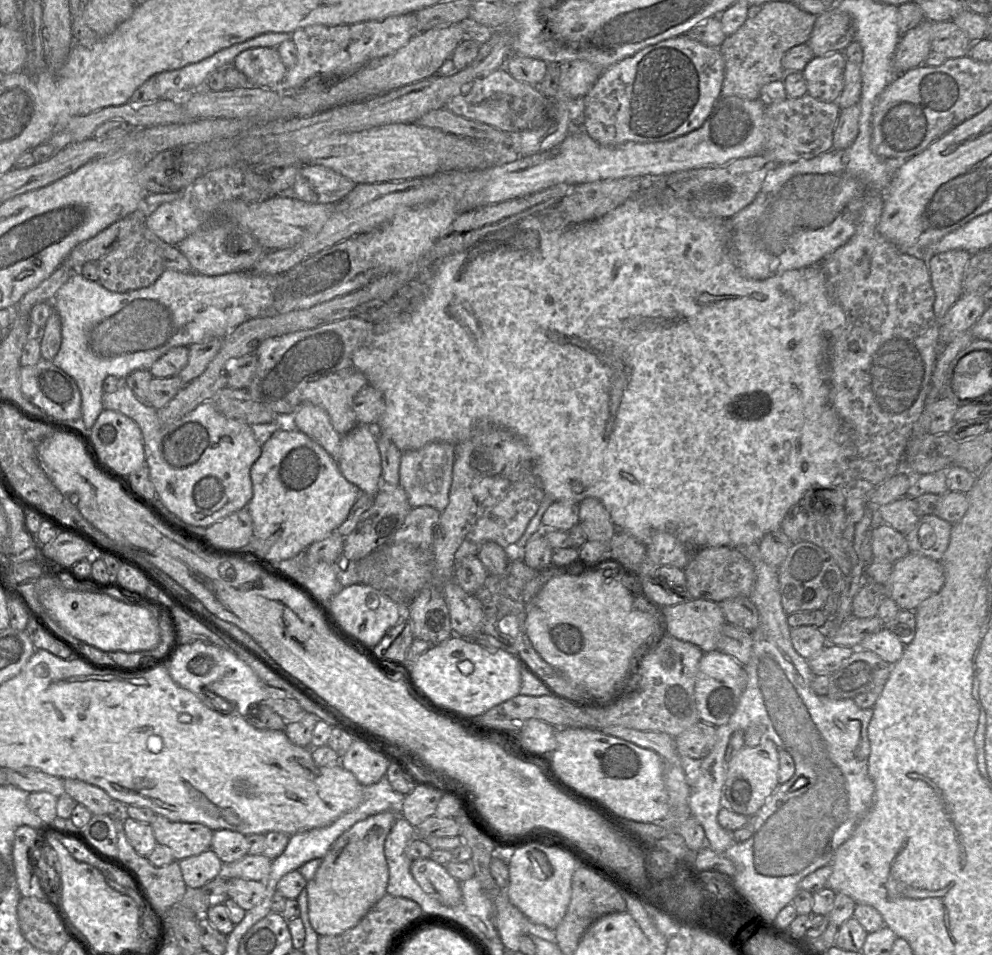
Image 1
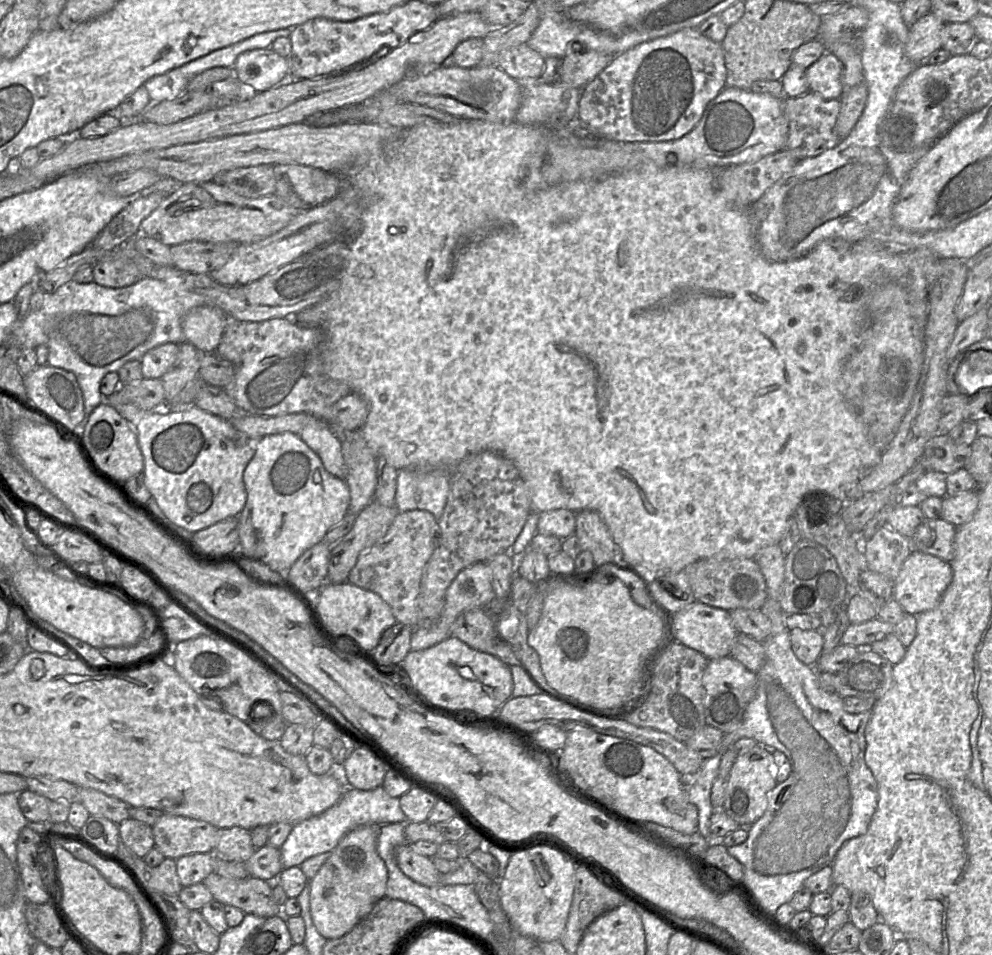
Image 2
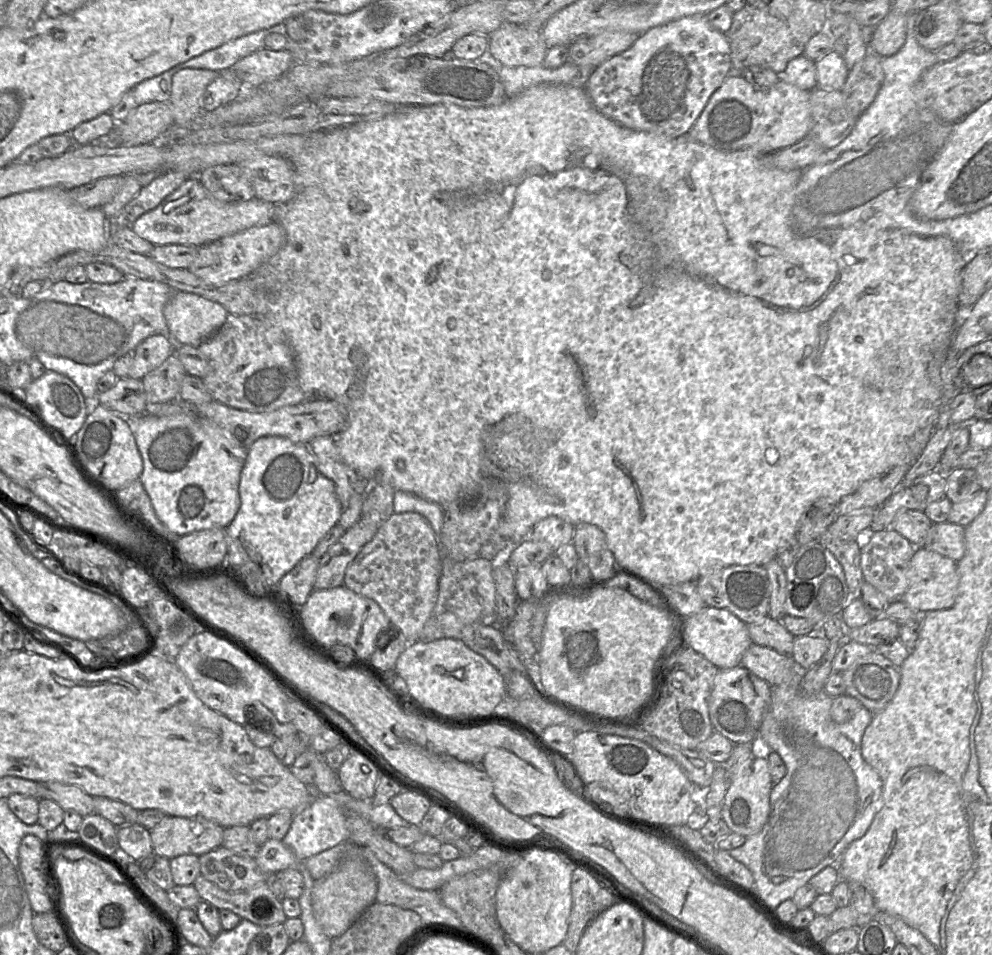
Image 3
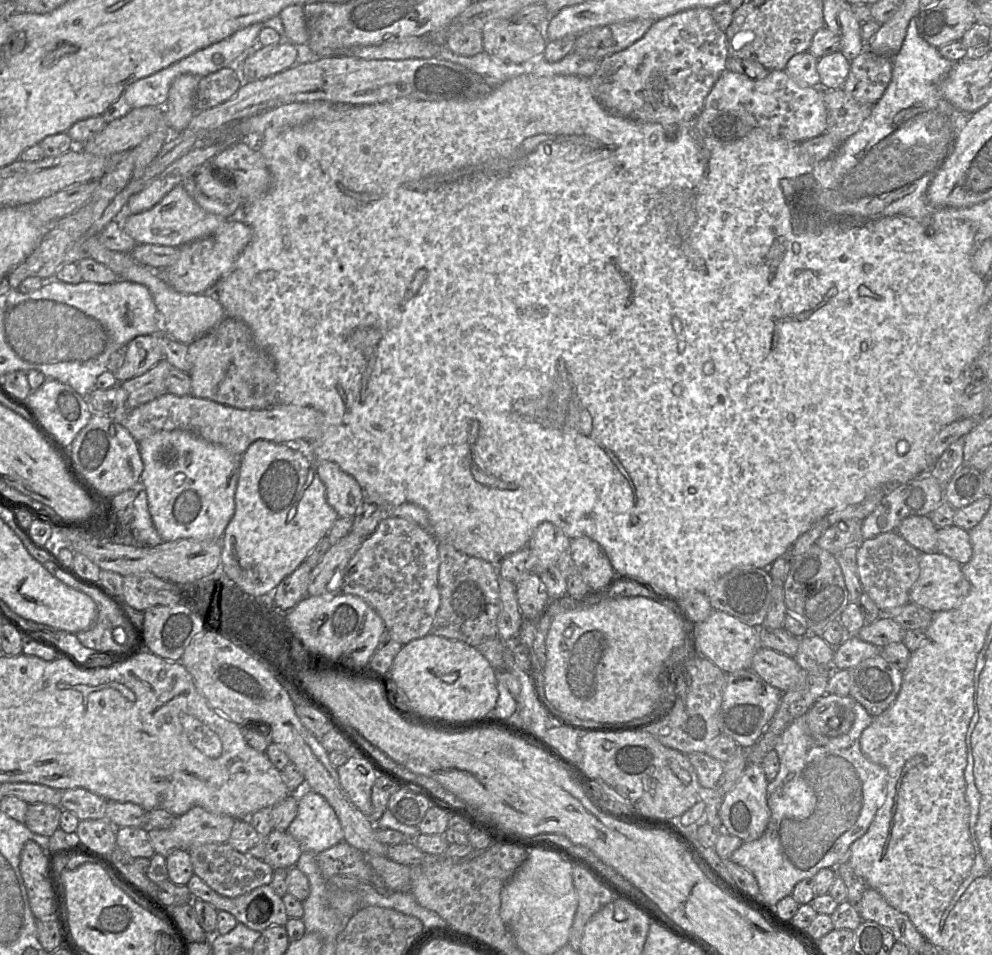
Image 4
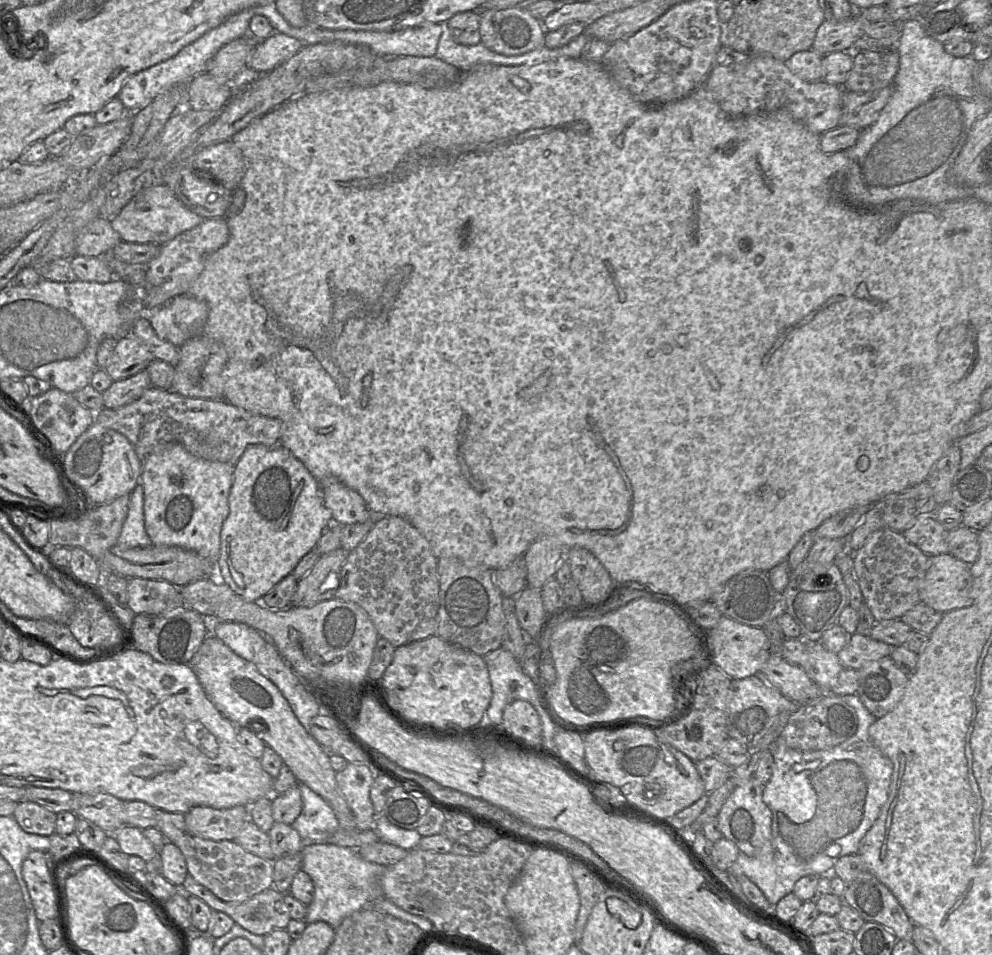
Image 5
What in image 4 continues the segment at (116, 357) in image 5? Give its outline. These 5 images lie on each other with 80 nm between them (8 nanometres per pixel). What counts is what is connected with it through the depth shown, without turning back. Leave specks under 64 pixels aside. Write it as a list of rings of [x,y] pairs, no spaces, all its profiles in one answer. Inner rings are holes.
[[[158,335],[138,336],[125,347],[123,365],[114,373],[118,382],[138,377],[163,359],[163,349]]]

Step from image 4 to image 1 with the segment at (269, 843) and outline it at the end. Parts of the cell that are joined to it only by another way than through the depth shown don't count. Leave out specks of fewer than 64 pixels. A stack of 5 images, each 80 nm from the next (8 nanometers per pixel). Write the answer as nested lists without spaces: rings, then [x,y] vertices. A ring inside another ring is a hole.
[[[248,854],[233,863],[223,864],[220,876],[227,879],[243,878],[265,882],[271,865],[272,860],[263,854]]]

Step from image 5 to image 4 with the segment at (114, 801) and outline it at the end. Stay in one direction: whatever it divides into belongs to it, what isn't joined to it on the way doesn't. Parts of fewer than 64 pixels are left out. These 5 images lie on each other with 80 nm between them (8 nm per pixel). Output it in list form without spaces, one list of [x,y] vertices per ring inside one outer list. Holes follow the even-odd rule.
[[[82,788],[64,790],[60,807],[75,814],[79,820],[106,819],[107,801]]]

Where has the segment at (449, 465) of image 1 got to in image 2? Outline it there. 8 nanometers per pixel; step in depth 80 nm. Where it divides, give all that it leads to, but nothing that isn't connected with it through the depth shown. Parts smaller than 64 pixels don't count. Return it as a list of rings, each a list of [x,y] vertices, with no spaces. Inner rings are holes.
[[[447,469],[397,470],[396,508],[399,512],[426,510],[438,520],[447,503],[450,478],[451,471]]]

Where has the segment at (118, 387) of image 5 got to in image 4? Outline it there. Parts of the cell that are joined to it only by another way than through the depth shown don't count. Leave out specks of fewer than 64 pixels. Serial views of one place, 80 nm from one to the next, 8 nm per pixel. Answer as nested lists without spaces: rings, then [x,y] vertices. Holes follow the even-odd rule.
[[[162,359],[143,375],[119,382],[127,393],[124,409],[136,408],[169,393],[166,391],[166,378],[171,368],[175,367]]]

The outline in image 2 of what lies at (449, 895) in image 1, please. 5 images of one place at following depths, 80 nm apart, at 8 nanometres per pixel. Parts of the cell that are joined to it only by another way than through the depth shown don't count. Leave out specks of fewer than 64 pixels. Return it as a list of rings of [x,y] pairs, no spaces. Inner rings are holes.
[[[409,844],[399,846],[395,858],[400,870],[410,879],[426,887],[436,887],[441,884],[441,873],[432,862],[432,858],[413,852]]]

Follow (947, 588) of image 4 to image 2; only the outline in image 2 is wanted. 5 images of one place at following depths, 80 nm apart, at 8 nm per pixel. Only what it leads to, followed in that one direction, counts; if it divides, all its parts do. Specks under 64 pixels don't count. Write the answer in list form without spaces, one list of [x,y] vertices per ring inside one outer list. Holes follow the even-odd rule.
[[[913,550],[894,580],[893,598],[901,605],[905,613],[918,616],[938,605],[952,579],[953,569],[950,562]]]

